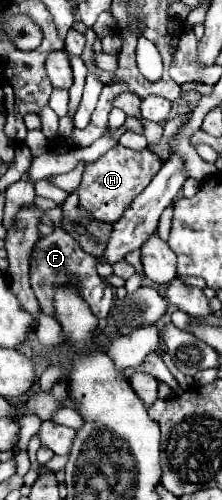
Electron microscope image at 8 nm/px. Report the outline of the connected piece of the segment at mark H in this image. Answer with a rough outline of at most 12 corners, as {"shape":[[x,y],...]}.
{"shape":[[115,145],[77,189],[93,219],[115,223],[161,161]]}

